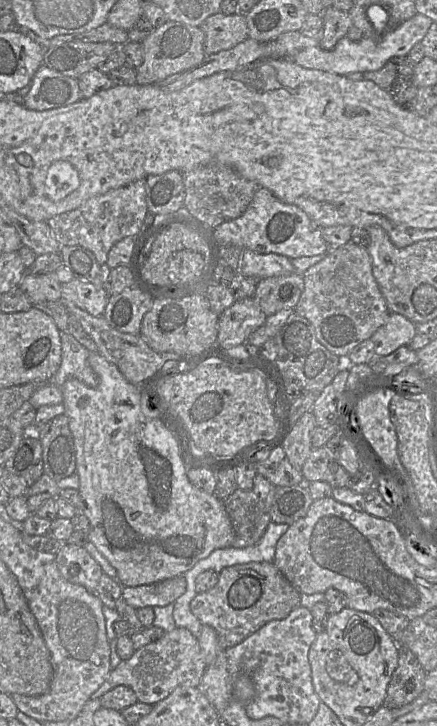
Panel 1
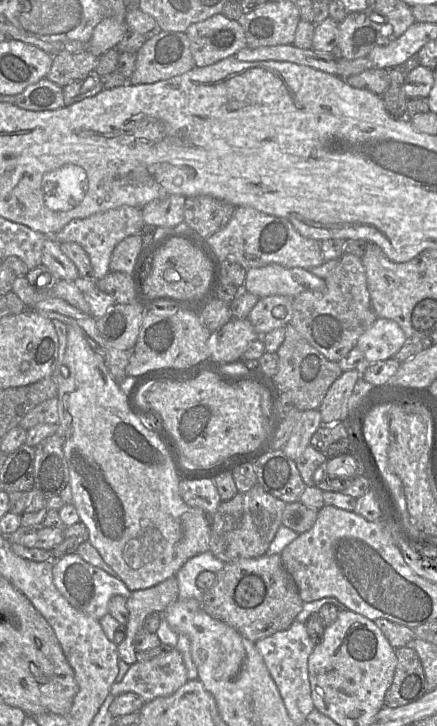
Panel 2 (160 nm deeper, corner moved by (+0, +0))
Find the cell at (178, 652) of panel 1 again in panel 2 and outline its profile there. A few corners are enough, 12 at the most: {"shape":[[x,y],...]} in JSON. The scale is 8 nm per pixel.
{"shape":[[170,648],[130,665],[110,694],[144,702],[170,696],[188,680],[181,653]]}

